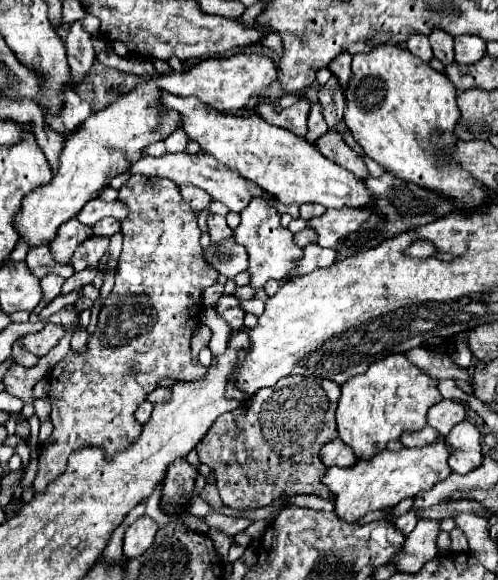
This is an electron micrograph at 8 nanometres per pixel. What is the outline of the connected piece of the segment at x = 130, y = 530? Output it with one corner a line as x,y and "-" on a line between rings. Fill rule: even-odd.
141,517
133,525
127,527
125,539
123,539
123,553
127,559
139,557
143,551
147,551
153,543
153,537
157,533
157,523
151,517

